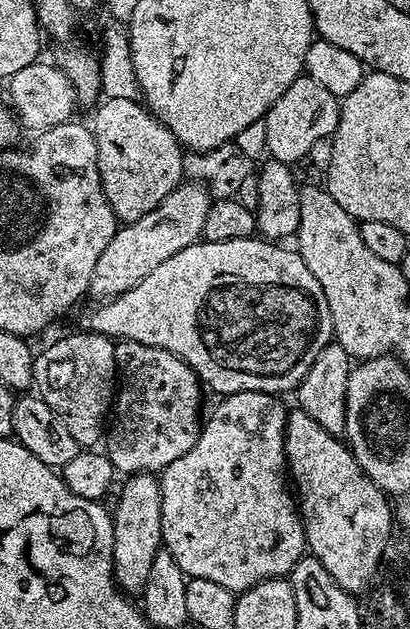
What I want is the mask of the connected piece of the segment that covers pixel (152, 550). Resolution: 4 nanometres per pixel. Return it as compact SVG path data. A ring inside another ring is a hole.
M154 473L133 474L119 490L119 499L113 506L113 572L119 589L128 596L142 595L145 580L149 580L149 568L153 556L163 546L161 532L161 488Z

